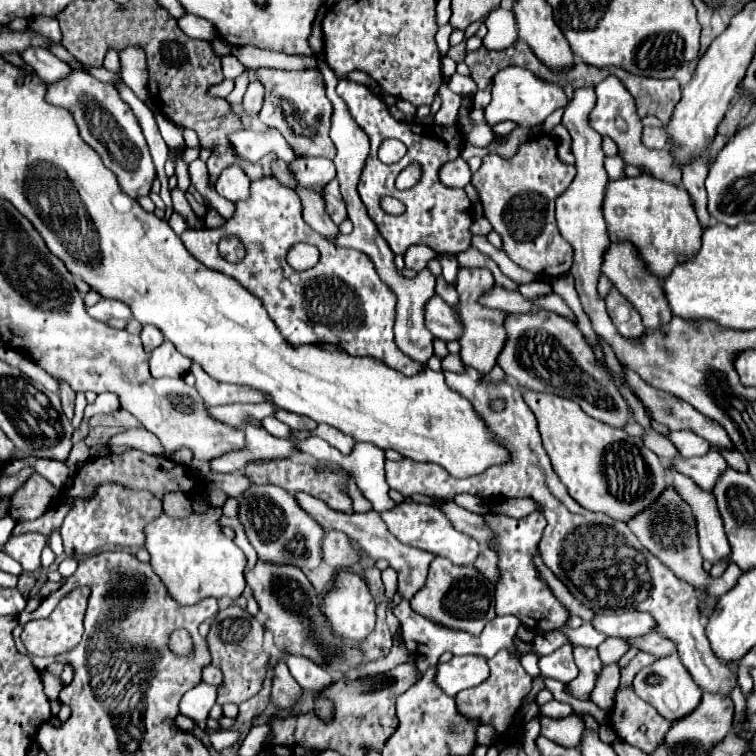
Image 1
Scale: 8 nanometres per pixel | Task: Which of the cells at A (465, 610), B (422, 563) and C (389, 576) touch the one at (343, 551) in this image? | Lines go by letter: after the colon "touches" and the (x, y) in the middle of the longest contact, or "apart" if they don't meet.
A: apart
B: touches (339, 531)
C: apart

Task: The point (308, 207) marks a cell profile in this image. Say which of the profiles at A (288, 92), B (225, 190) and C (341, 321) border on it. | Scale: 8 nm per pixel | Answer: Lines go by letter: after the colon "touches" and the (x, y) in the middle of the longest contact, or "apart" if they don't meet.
A: touches (317, 156)
B: apart
C: touches (303, 218)

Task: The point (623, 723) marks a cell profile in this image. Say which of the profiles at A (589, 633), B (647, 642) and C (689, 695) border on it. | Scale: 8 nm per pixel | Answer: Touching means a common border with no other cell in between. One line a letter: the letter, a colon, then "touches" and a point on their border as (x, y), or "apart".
A: apart
B: touches (649, 654)
C: touches (643, 699)

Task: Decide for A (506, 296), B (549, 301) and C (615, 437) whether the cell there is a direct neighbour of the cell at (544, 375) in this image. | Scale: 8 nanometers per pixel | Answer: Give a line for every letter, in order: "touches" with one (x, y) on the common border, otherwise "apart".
A: touches (522, 312)
B: touches (558, 314)
C: touches (577, 405)

